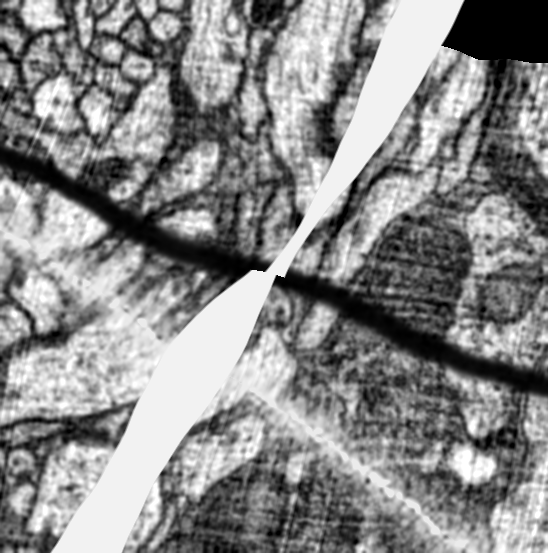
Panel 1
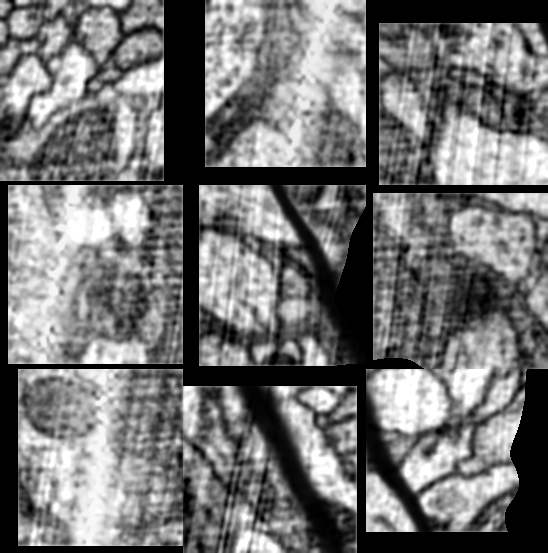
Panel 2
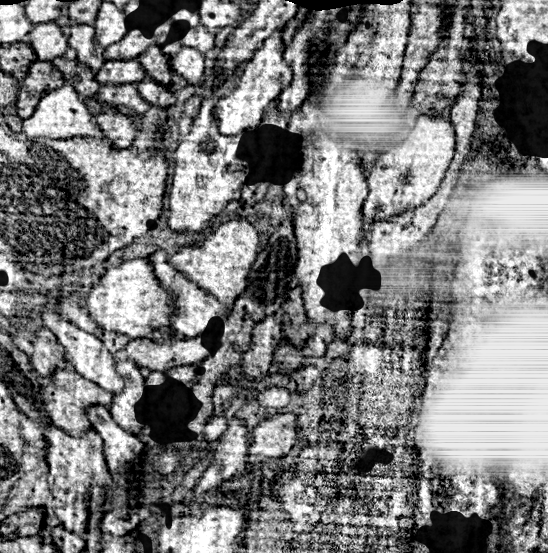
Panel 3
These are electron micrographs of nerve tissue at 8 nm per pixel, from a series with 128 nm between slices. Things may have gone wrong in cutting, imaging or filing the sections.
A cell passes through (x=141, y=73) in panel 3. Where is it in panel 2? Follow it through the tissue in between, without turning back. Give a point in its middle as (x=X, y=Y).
(x=24, y=23)

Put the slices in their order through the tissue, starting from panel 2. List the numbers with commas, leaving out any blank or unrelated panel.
2, 1, 3

